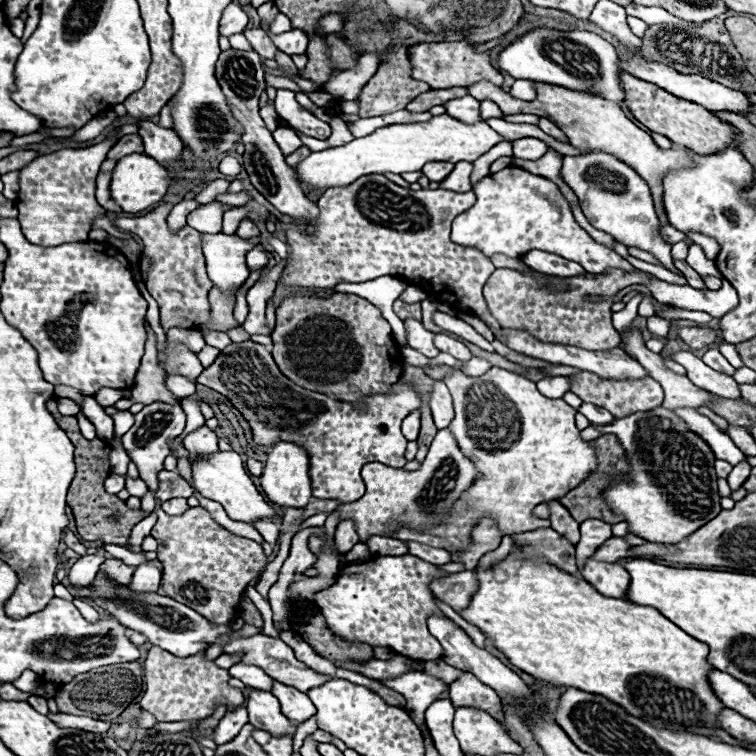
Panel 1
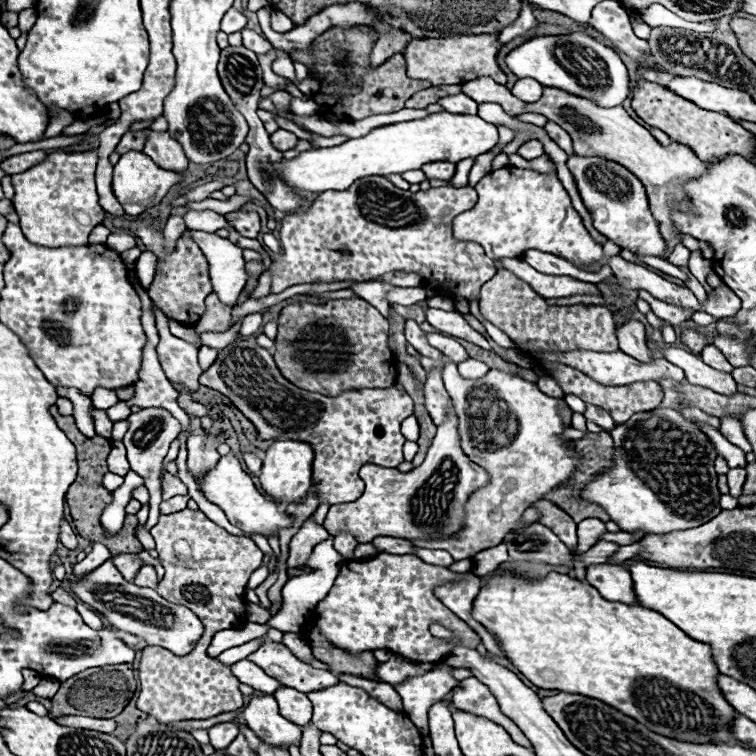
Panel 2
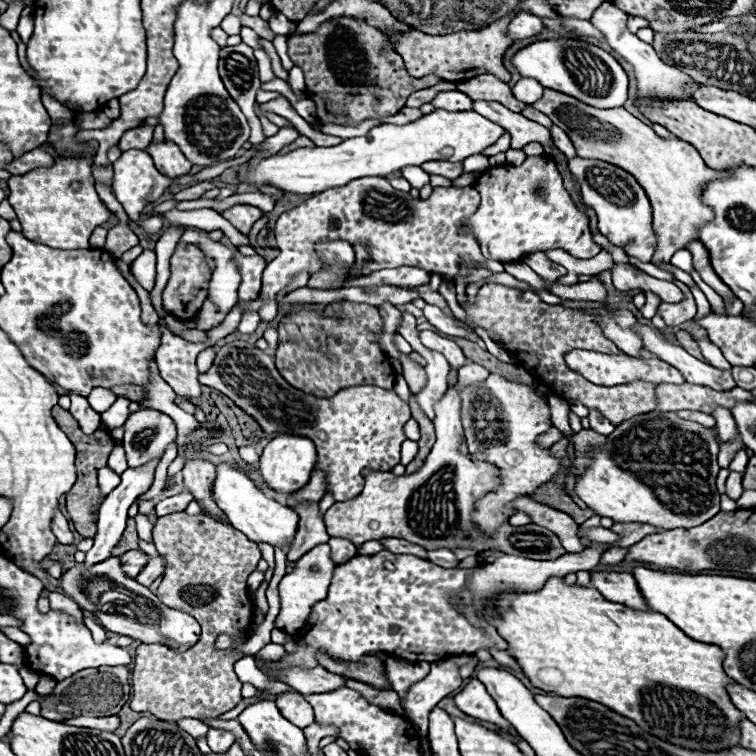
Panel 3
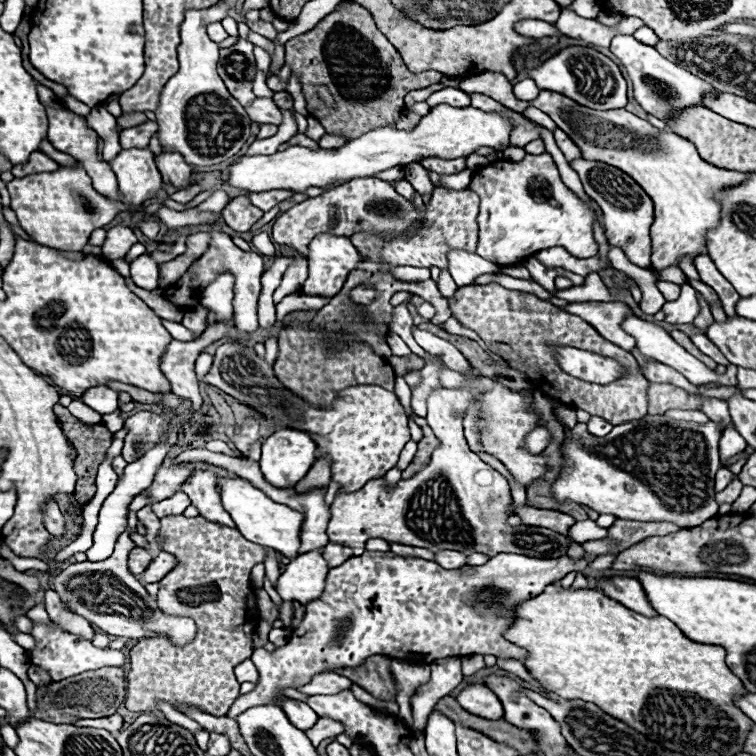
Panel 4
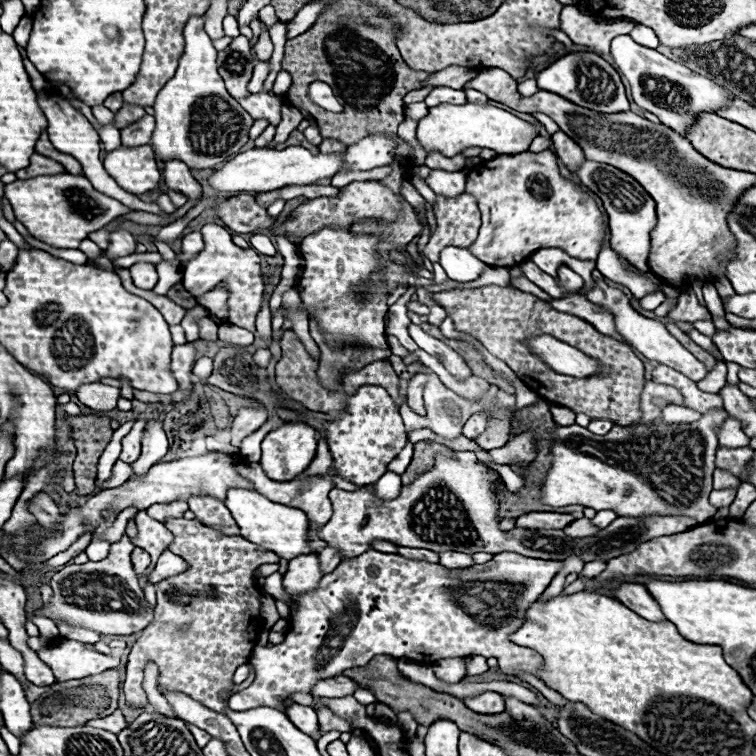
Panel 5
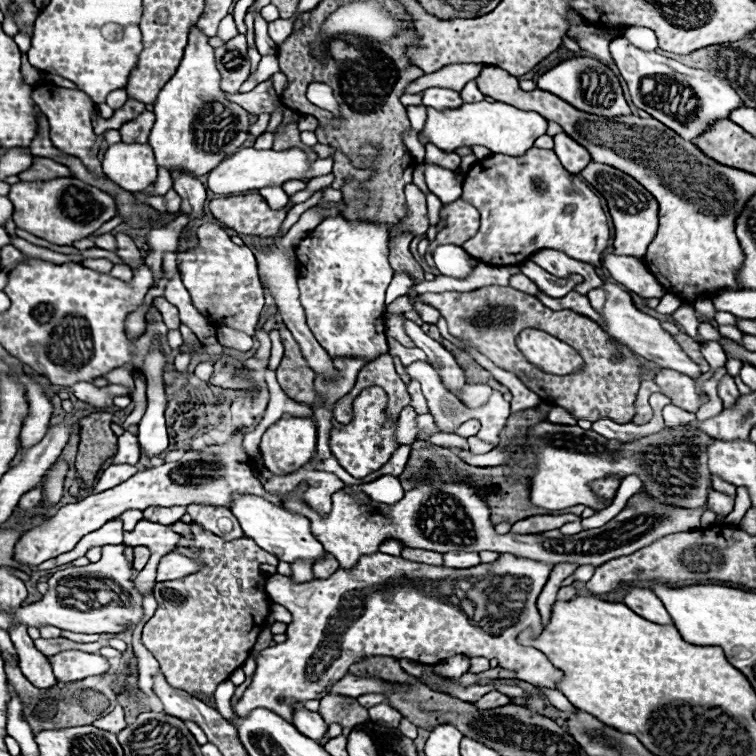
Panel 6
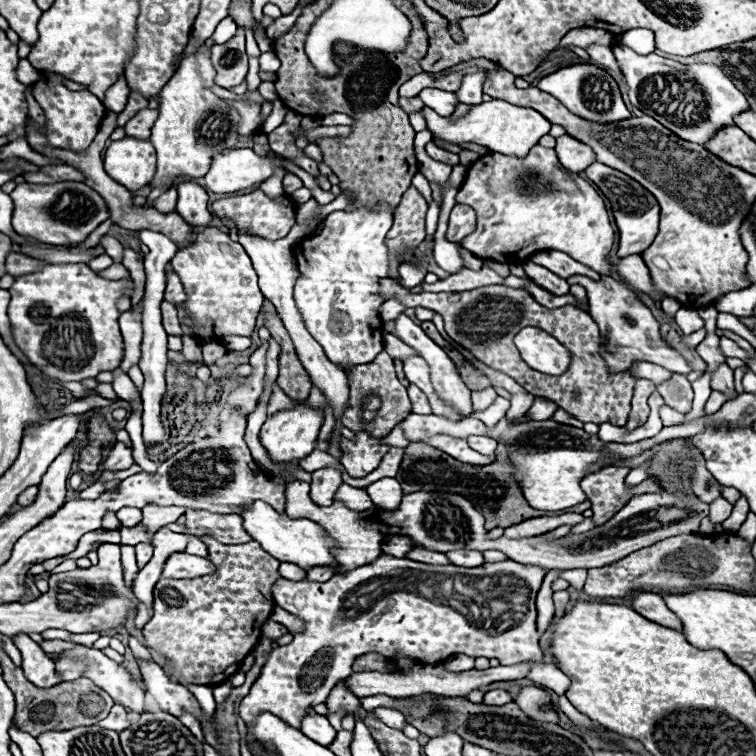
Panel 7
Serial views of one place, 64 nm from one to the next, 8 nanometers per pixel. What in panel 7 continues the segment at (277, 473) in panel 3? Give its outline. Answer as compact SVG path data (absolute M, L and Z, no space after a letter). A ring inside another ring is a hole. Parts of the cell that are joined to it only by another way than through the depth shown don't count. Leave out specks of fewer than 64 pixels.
M298 404L294 410L284 410L270 416L260 430L260 440L262 440L262 446L268 450L268 456L274 464L280 464L280 466L294 464L294 462L298 464L316 448L320 426L322 426L322 412L310 406Z

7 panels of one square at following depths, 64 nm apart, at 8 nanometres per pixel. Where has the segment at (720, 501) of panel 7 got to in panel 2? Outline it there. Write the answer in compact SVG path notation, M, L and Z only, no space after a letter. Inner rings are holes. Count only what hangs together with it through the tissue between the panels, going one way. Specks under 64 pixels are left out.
M730 468L730 472L726 476L728 476L728 486L730 486L730 496L738 498L742 484L746 480L746 468Z

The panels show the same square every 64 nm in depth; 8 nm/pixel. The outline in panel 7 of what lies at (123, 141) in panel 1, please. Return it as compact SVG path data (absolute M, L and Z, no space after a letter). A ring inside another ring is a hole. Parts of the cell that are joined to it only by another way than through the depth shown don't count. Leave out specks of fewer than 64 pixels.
M144 108L144 110L140 110L126 126L124 126L124 130L126 130L126 136L128 138L136 138L136 140L148 140L150 138L150 128L152 128L152 124L156 122L156 116L158 116L158 112L156 110L150 110L150 108Z

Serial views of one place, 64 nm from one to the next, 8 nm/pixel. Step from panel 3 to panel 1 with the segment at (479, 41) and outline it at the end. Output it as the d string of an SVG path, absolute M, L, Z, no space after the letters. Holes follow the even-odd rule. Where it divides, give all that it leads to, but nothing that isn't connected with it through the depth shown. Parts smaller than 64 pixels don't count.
M430 42L430 44L418 44L410 48L410 60L412 60L412 78L430 84L434 90L440 88L454 88L462 86L468 88L480 80L488 80L494 86L502 86L504 78L498 74L496 68L492 68L488 54L476 54L474 44L468 42Z

